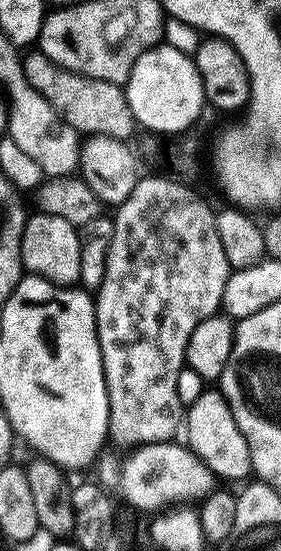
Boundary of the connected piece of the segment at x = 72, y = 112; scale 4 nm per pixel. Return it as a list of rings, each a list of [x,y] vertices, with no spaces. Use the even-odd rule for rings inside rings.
[[[29,50],[24,53],[21,65],[27,82],[57,111],[60,123],[68,124],[78,134],[95,136],[110,136],[116,140],[128,141],[133,128],[138,127],[138,122],[131,114],[131,106],[125,97],[122,85],[103,82],[99,78],[87,78],[78,72],[61,68],[47,54],[40,50]]]

